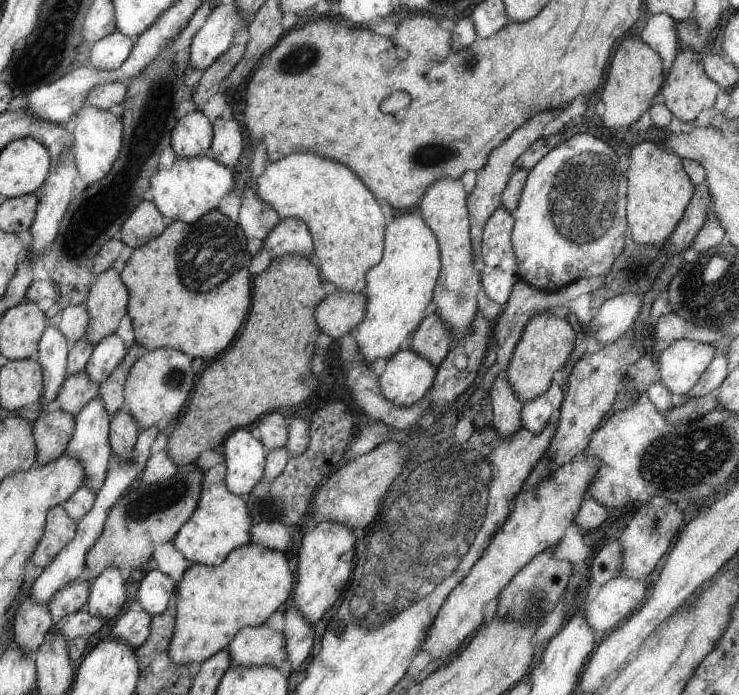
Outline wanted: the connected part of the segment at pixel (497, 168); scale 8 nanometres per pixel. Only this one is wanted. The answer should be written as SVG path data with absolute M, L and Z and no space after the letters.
M546 112L546 114L538 114L538 118L530 118L530 122L526 121L508 140L494 148L488 155L487 165L484 169L480 170L477 176L476 186L469 196L470 222L473 223L474 258L479 255L483 230L487 220L496 210L504 206L503 197L505 188L509 184L509 178L517 172L517 162L520 160L521 154L524 154L534 144L534 141L542 138L542 132L544 132L546 124L550 124L552 120L556 120L558 114L560 112Z

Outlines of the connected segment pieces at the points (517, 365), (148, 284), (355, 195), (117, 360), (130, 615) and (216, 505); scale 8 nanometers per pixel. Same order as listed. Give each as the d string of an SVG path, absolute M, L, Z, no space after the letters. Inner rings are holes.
M549 312L532 317L514 349L508 370L505 372L514 394L522 404L534 400L549 389L553 384L554 372L568 362L572 348L574 348L574 330L566 320L556 318Z
M143 200L130 213L120 229L121 241L135 248L121 272L121 281L129 289L128 316L132 320L135 340L144 351L162 347L202 358L206 363L216 360L232 344L248 320L250 306L250 256L245 231L238 223L218 209L205 214L191 225L174 221L166 229L164 215L152 201Z
M292 154L286 158L282 157L278 162L268 162L266 171L261 176L254 180L247 177L247 180L257 188L261 200L276 209L281 219L296 217L309 226L316 247L314 260L319 265L324 280L332 282L341 291L363 292L367 283L364 276L382 260L382 248L385 248L385 242L382 240L385 240L386 226L376 197L352 170L320 156Z
M112 333L93 347L85 373L95 383L102 384L125 360L127 354L124 341L116 333Z
M144 609L129 610L114 622L110 636L122 639L137 649L148 640L152 629L152 620L152 615Z
M225 461L203 474L201 496L190 520L182 526L171 543L192 563L218 566L238 547L252 543L253 526L249 507L242 497L234 496L225 483L227 466Z

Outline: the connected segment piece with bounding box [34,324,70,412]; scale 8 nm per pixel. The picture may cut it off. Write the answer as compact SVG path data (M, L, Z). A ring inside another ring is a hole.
M51 324L50 328L46 329L41 336L38 352L34 359L41 363L42 370L44 370L44 396L40 400L42 412L57 400L62 385L70 375L68 373L69 349L70 342L63 332L57 329L56 324Z

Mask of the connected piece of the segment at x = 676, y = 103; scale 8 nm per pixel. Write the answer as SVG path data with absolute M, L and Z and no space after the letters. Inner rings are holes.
M681 50L675 56L666 77L666 84L662 89L664 98L666 98L665 104L655 104L650 109L650 116L654 126L667 128L672 122L672 115L682 120L682 122L690 122L690 120L695 120L702 110L713 107L720 85L710 78L701 63L701 58L698 58L698 56L700 56L700 53Z

